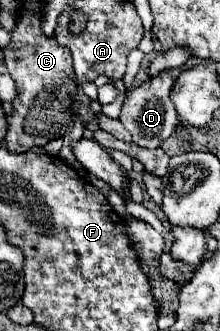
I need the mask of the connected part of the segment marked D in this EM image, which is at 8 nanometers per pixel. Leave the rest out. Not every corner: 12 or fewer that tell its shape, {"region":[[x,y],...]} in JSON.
{"region":[[162,71],[126,95],[120,121],[136,145],[160,147],[180,123]]}

